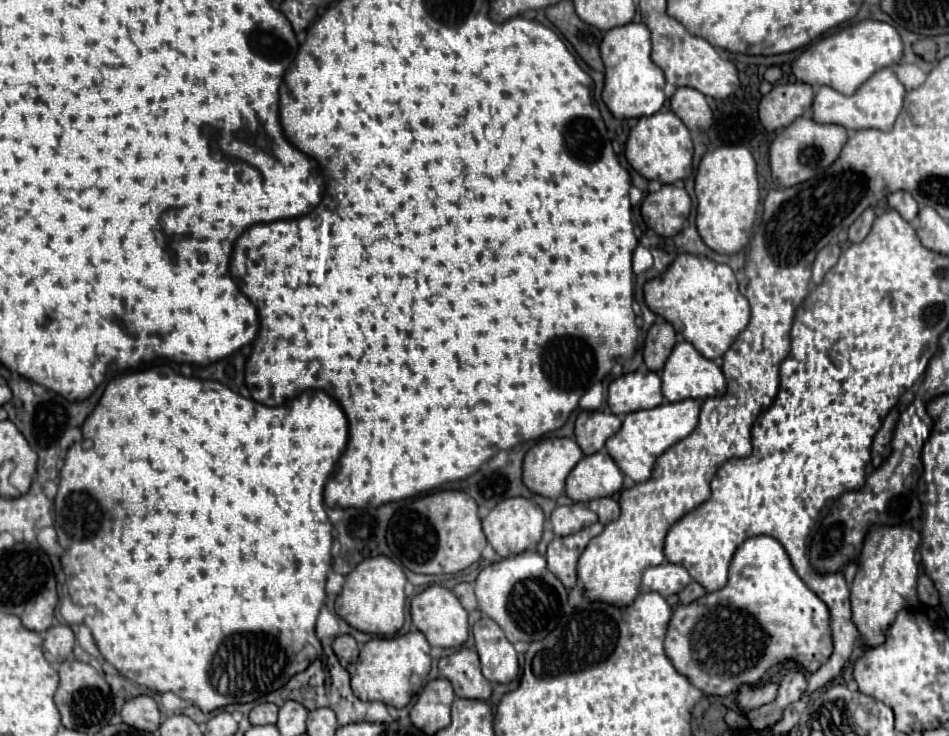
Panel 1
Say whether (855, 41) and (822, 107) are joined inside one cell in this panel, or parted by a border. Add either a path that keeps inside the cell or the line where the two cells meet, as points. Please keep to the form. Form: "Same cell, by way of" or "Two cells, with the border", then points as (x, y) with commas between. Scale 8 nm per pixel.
Two cells, with the border (815, 88), (830, 86), (841, 92), (841, 94), (851, 95), (871, 78), (875, 72), (883, 68), (892, 67)

